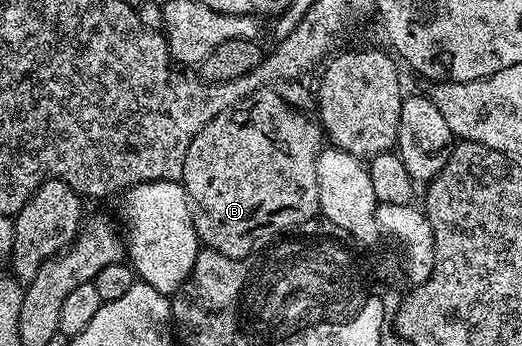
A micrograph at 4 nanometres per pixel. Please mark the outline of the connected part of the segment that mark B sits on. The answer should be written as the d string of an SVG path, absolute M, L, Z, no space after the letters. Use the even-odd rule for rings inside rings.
M292 80L290 82L272 82L270 86L262 86L261 89L238 102L233 108L225 108L225 112L221 112L221 116L213 116L213 120L209 120L209 124L205 124L205 128L201 128L201 132L197 132L197 136L193 136L193 144L189 144L189 152L185 152L185 168L181 185L183 191L187 193L187 201L191 204L191 219L195 225L195 235L206 249L216 250L230 258L246 258L260 244L270 243L276 236L286 235L288 232L304 226L320 213L317 160L320 150L325 146L325 135L315 111L316 99L313 97L312 91L310 94L302 86L303 84L302 81Z

